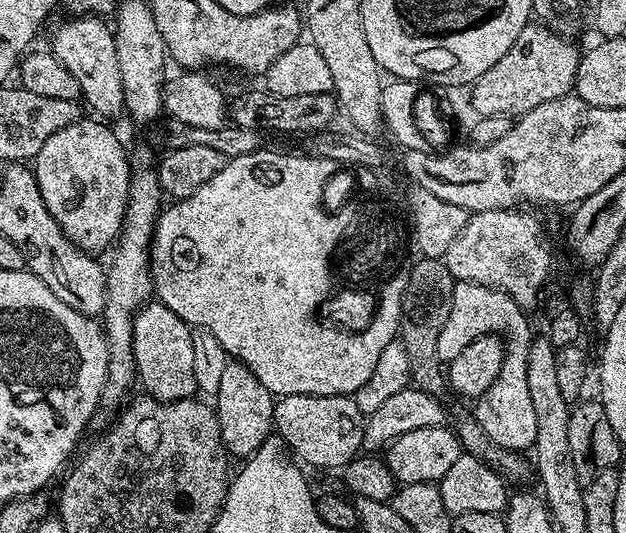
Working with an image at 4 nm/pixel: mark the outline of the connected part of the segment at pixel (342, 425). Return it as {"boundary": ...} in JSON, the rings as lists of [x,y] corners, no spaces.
{"boundary":[[[287,394],[278,397],[273,407],[276,433],[306,467],[318,466],[321,470],[340,471],[362,453],[366,417],[357,407],[356,397],[348,394]]]}

